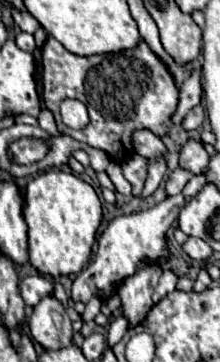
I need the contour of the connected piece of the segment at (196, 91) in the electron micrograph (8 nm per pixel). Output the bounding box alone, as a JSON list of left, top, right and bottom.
[172,69,202,125]

